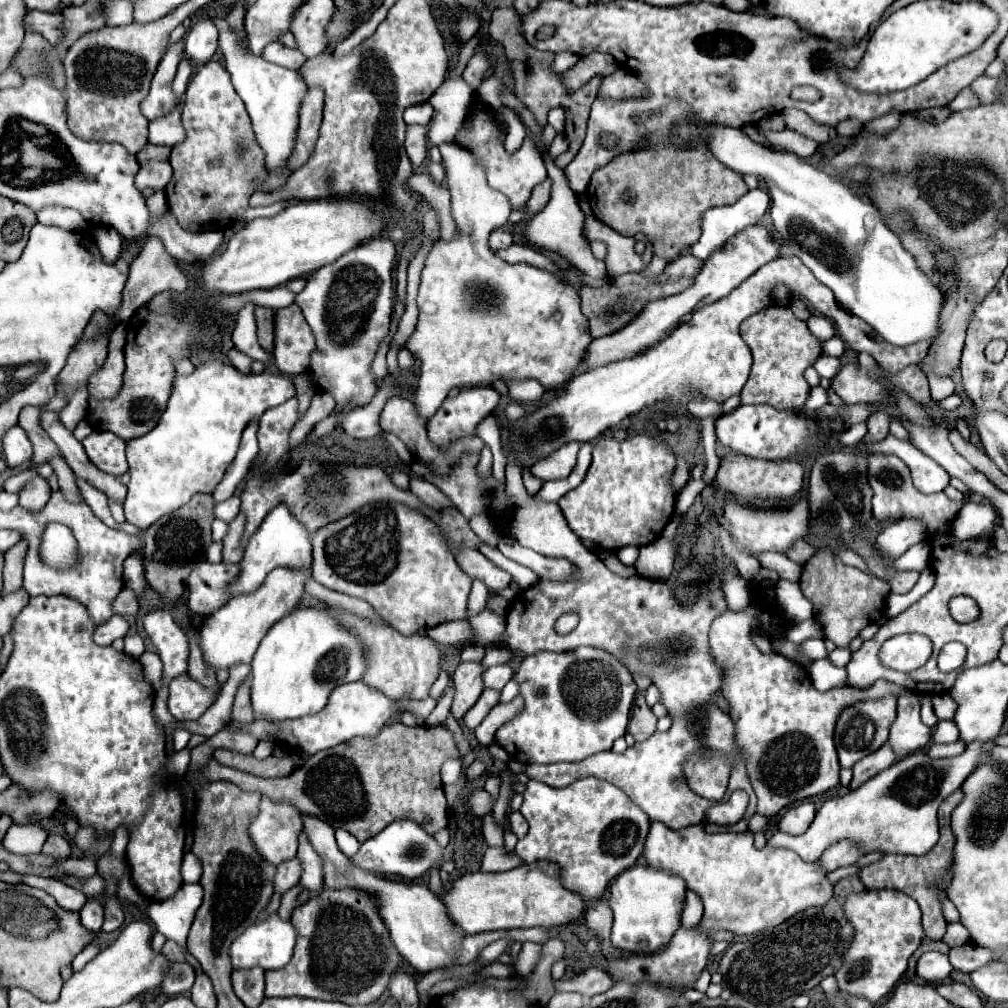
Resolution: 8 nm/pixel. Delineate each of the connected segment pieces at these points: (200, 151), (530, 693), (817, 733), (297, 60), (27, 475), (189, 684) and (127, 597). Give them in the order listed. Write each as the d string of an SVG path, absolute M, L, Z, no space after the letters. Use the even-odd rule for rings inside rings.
M218 60L198 66L190 78L184 94L182 124L186 128L186 140L176 144L170 154L174 174L164 190L168 208L188 232L224 230L248 208L254 180L264 178L266 168L264 152L254 138L244 102L236 94L230 74ZM238 144L246 146L244 160L238 160Z
M576 648L572 652L538 652L526 658L514 674L524 698L524 708L510 722L496 732L496 742L506 748L510 758L524 764L554 764L554 762L580 762L592 754L610 750L616 738L622 738L628 728L628 716L636 694L632 674L608 652L594 648ZM542 688L542 694L536 690Z
M754 606L746 608L744 612L726 612L718 616L710 628L710 648L712 648L716 662L724 670L724 696L730 702L730 716L736 722L736 742L746 756L748 776L758 796L758 814L772 818L784 806L796 800L804 800L808 796L822 794L838 784L840 764L838 764L836 746L834 746L834 722L840 710L864 698L882 698L886 694L900 696L904 688L890 684L886 680L878 680L866 692L850 688L850 686L832 688L828 692L818 692L812 686L810 676L800 666L796 666L794 662L788 664L788 660L780 654L766 656L754 646L754 642L750 640L750 624L754 616L756 616Z
M272 42L268 44L264 50L262 50L262 56L268 60L268 62L276 62L280 66L286 66L290 70L300 70L302 64L306 62L306 58L302 56L302 52L294 50L294 48L288 48L288 46L282 46L278 42Z
M33 468L20 472L20 474L14 474L14 476L10 476L10 478L4 482L4 490L6 490L6 492L18 492L32 476L37 476L37 472Z
M186 674L170 682L168 710L176 720L196 720L216 700L210 690L192 682Z
M124 588L120 594L118 594L118 598L114 600L114 612L116 614L120 614L120 616L136 616L138 614L138 600L136 600L136 596L132 594L132 590L128 590L128 588Z

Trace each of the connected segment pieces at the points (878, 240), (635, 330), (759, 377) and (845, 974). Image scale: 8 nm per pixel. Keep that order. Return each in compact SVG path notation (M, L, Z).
M714 126L708 146L718 156L718 160L722 160L734 172L758 174L768 184L772 200L770 216L776 232L782 238L782 244L788 248L792 256L798 256L802 264L824 286L828 286L834 292L838 304L846 312L866 320L886 342L894 346L910 346L918 342L926 342L930 346L934 344L940 332L940 312L944 302L942 292L918 268L914 256L906 248L902 248L902 242L886 226L884 218L880 216L878 208L872 202L856 196L842 180L804 162L804 158L796 156L794 152L772 150L770 146L756 144L738 128Z
M760 224L750 226L748 230L738 234L726 248L714 252L710 260L704 262L704 268L696 276L696 282L692 288L684 290L682 294L674 294L674 296L650 302L638 314L638 318L632 320L632 324L628 324L620 332L592 340L592 344L588 344L582 356L582 364L586 366L586 370L600 368L602 364L612 364L614 360L626 360L626 356L634 356L634 352L642 352L642 348L650 348L650 344L662 340L662 336L670 336L670 332L674 332L674 328L678 328L682 320L690 320L690 316L698 308L702 308L706 302L714 304L714 300L726 298L734 288L738 288L738 284L742 284L742 280L750 278L762 264L774 260L778 256L778 248L780 244L772 240L772 236L768 234L764 226Z
M770 306L740 324L742 340L750 346L754 366L742 390L742 404L770 404L778 410L802 410L808 396L804 370L814 366L822 354L822 342L808 330L806 322L798 320L788 306Z
M878 888L874 892L864 890L846 896L842 910L854 926L854 938L842 956L842 966L836 970L834 978L838 980L838 988L842 988L842 992L878 1002L890 994L896 982L904 976L908 958L914 950L918 950L918 944L924 938L920 906L904 892Z

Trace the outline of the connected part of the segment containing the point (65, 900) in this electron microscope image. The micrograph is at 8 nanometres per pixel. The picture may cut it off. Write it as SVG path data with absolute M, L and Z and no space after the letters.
M26 874L26 876L22 876L22 882L48 892L56 900L56 904L60 908L66 908L66 910L80 910L88 900L84 892L78 892L76 888L70 888L68 884L58 882L54 878L40 878L40 876Z

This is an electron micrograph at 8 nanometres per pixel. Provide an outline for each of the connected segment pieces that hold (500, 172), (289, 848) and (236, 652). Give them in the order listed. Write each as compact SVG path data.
M476 112L472 116L472 132L470 132L468 140L470 140L470 150L486 166L486 176L488 176L490 188L494 188L494 190L502 192L504 196L508 196L510 202L512 202L512 208L522 208L528 202L532 188L546 180L546 168L544 168L544 162L542 162L542 154L536 148L534 140L526 136L524 144L514 154L508 154L504 150L504 146L494 140L494 128L492 128L490 116L486 112Z
M262 796L260 812L250 824L250 838L258 852L274 866L296 856L302 816L290 804L274 804Z
M276 568L266 576L264 584L246 596L232 598L226 608L210 614L200 628L200 650L204 662L218 672L220 668L232 668L236 664L250 664L252 656L266 636L266 632L290 612L298 600L304 596L306 572L292 572L288 568Z

